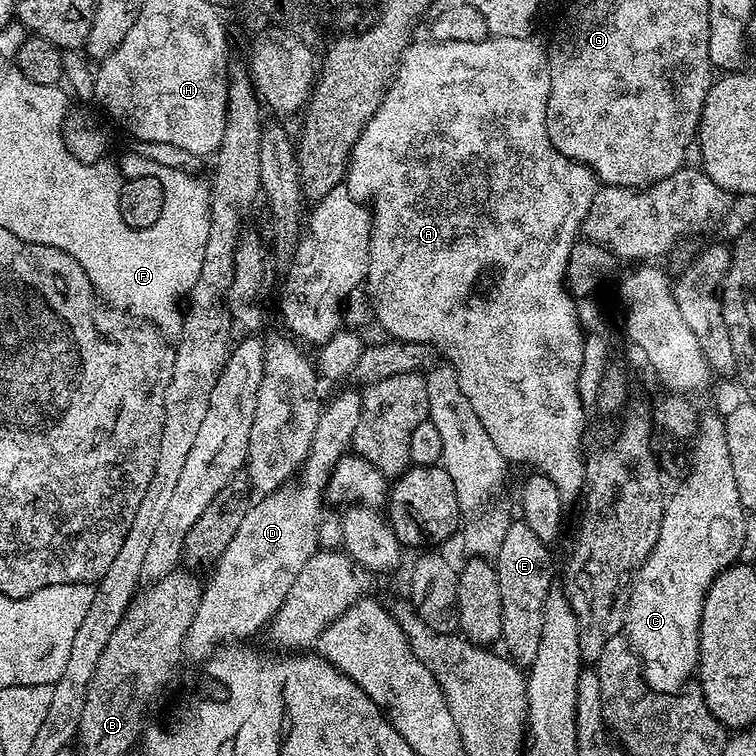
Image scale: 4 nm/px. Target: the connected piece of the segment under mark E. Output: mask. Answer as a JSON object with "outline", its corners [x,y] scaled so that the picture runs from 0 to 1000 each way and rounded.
{"outline":[[[683,685],[676,689],[669,701],[669,712],[664,716],[663,726],[653,737],[656,758],[659,759],[659,782],[664,784],[664,839],[661,847],[667,852],[665,861],[673,873],[689,885],[704,882],[706,870],[712,870],[712,848],[717,845],[717,812],[725,784],[731,782],[730,772],[730,735],[725,731],[726,721],[693,693],[692,687]]]}

